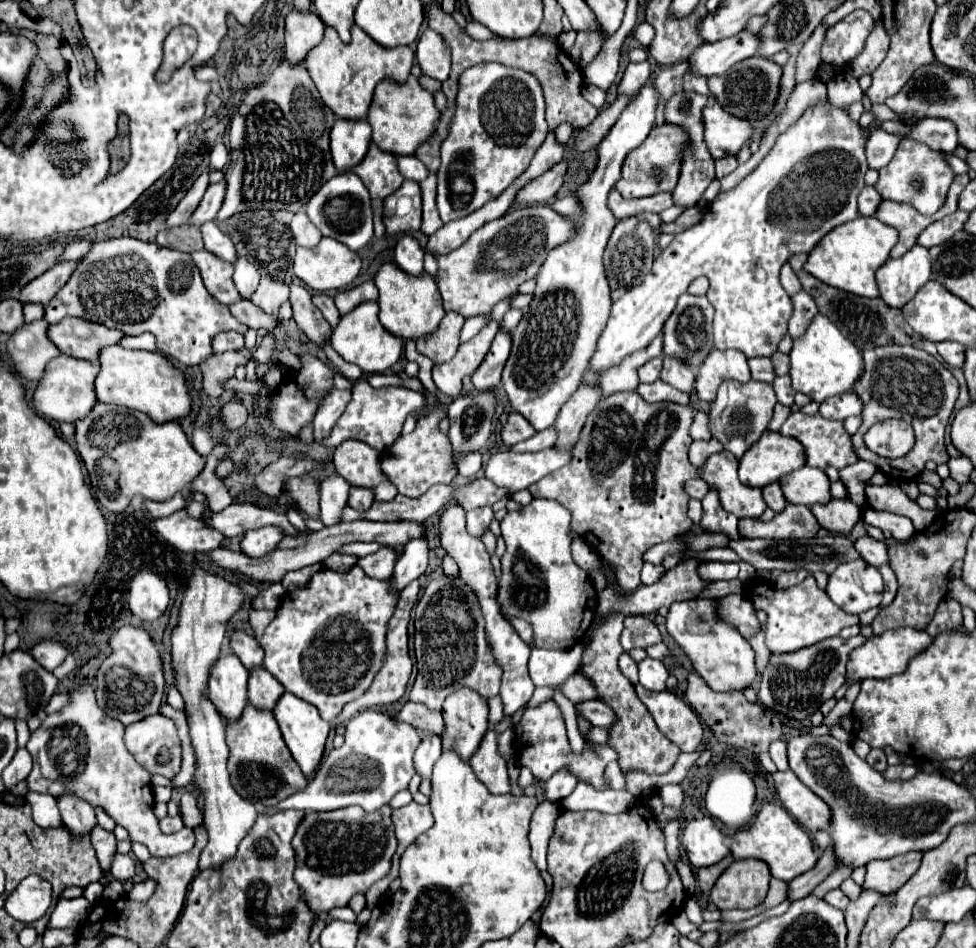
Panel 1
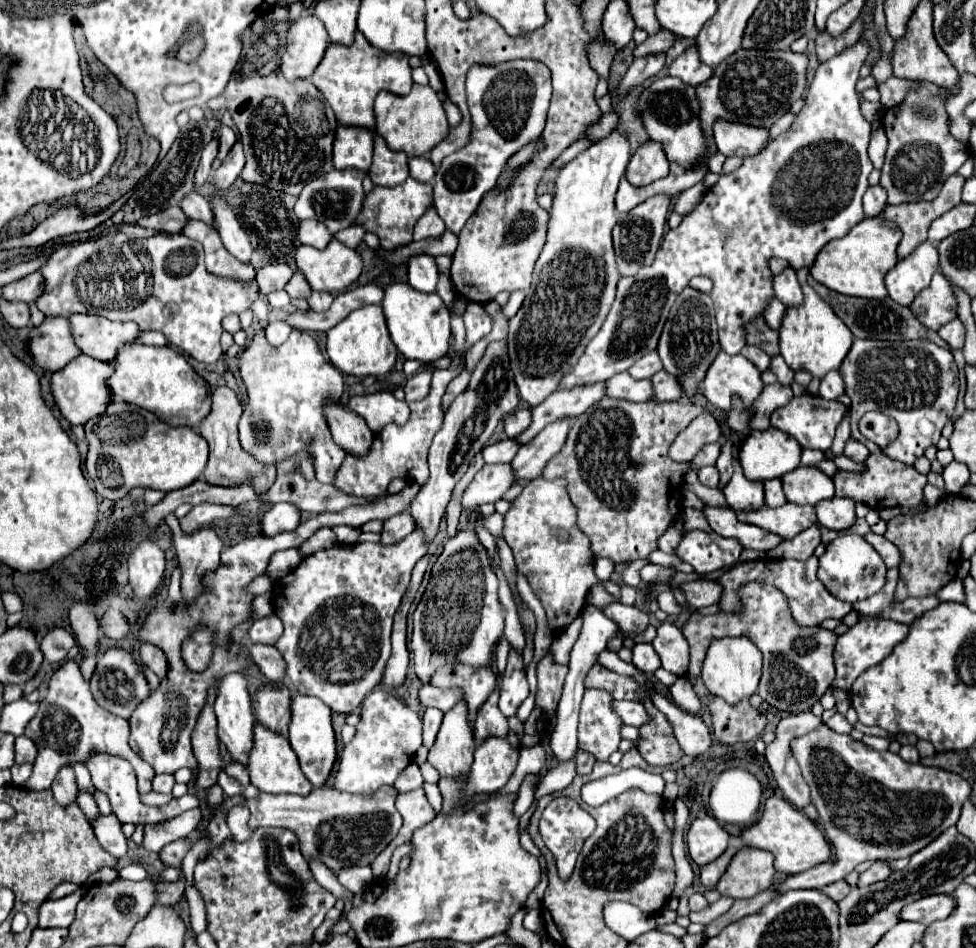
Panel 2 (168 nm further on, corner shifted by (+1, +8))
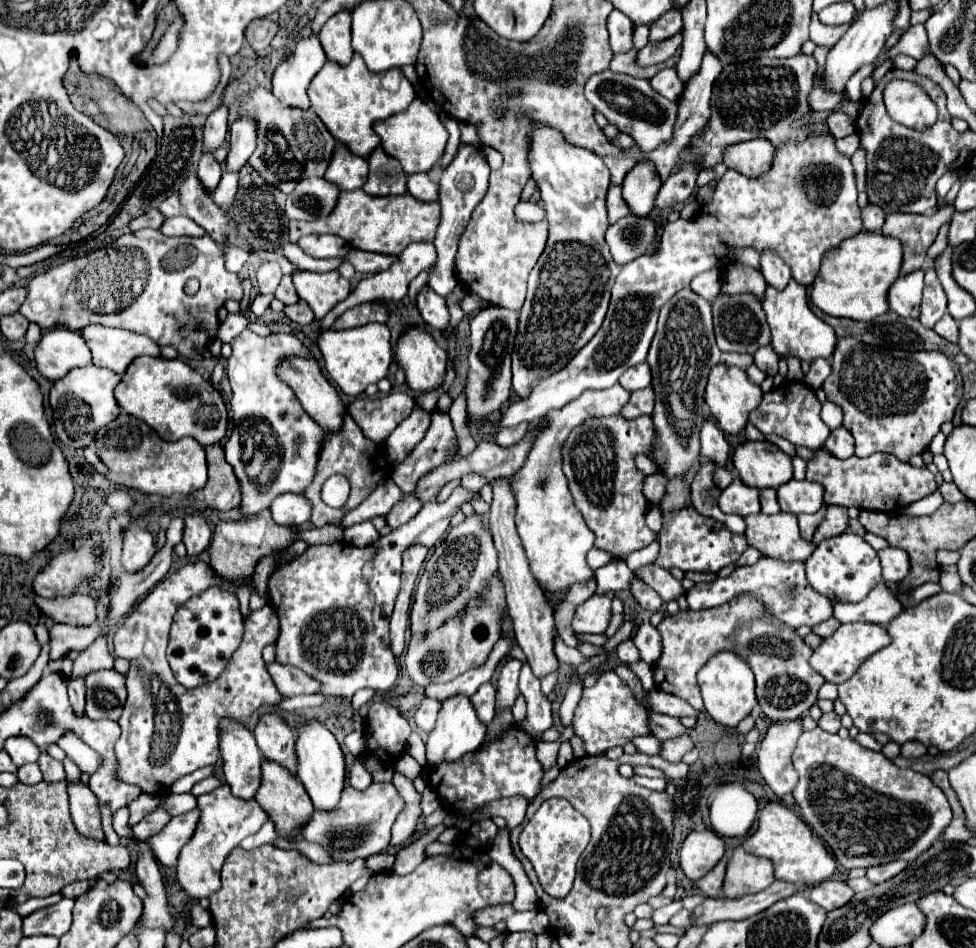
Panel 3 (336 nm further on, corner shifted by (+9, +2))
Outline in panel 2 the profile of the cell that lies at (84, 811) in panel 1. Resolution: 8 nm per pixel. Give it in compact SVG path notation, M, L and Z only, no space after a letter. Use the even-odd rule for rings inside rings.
M61 767L61 771L57 773L53 785L53 795L57 799L57 803L61 805L69 805L77 799L77 783L75 783L75 773L71 767Z

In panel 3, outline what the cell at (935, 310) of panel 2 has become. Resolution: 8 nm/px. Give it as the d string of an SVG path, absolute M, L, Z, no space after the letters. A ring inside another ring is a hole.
M927 269L919 321L921 321L927 329L933 329L935 323L937 323L945 313L947 313L947 297L945 297L945 291L943 291L943 287L941 287L941 283L939 283L937 273L935 273L933 269Z

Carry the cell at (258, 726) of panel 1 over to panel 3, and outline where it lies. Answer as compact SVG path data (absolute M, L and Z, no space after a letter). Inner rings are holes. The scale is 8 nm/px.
M265 761L261 763L261 785L255 793L255 801L275 819L277 831L285 833L285 835L299 835L297 829L301 829L301 825L305 821L309 821L311 813L313 813L313 803L305 791L305 787L301 785L301 781L289 773L289 769L281 769L279 765L275 765L275 761Z

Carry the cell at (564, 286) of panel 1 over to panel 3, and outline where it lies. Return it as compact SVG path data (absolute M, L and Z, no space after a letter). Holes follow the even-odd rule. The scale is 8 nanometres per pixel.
M537 123L537 129L533 131L529 161L531 161L533 179L537 181L537 187L545 203L545 215L549 221L549 239L545 251L541 253L537 265L529 275L527 299L519 311L519 327L517 327L515 347L511 353L513 391L521 399L529 397L537 381L543 381L545 377L549 377L549 373L557 373L557 369L563 369L573 359L573 353L577 353L585 345L585 341L591 341L591 337L597 333L597 329L605 319L611 287L617 273L621 271L621 267L613 261L609 253L609 245L605 243L605 231L609 227L605 195L611 183L609 181L611 173L603 163L603 157L599 157L589 149L565 143L561 133L557 133L557 129Z

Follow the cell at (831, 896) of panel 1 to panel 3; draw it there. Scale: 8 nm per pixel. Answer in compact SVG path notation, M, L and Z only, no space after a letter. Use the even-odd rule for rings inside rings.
M823 881L815 887L811 887L809 891L809 899L815 901L817 905L821 905L825 911L833 911L841 905L845 905L849 899L853 897L853 891L843 883L843 881Z

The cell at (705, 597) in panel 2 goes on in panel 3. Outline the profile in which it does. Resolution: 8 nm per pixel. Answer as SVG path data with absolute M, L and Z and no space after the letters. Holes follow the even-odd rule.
M645 565L635 575L639 579L643 579L649 587L653 587L665 603L677 601L685 593L685 589L681 587L681 581L677 581L667 569L661 569L655 565Z

